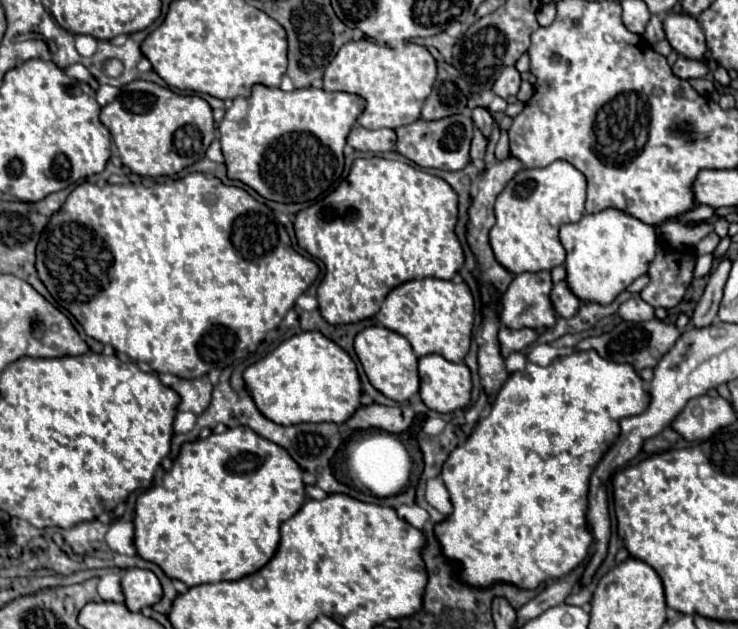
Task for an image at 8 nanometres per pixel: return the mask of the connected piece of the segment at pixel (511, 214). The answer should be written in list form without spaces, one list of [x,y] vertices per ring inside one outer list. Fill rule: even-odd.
[[[565,160],[545,168],[521,168],[495,202],[495,224],[489,232],[489,244],[497,262],[513,274],[553,270],[565,262],[565,248],[559,240],[559,228],[565,222],[577,222],[585,212],[587,182],[585,176]]]

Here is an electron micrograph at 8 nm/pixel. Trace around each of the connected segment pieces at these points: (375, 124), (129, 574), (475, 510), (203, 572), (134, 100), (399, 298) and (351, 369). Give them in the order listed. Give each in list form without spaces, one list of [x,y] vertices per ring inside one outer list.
[[[367,38],[359,42],[347,42],[327,66],[323,76],[323,90],[327,92],[351,92],[367,100],[359,124],[369,130],[399,128],[415,122],[421,116],[421,106],[433,90],[437,78],[437,62],[427,48],[407,42],[399,48],[379,46]]]
[[[129,568],[121,580],[125,604],[133,612],[141,612],[145,606],[153,606],[163,598],[163,588],[159,578],[151,570]]]
[[[573,350],[549,366],[527,362],[523,370],[513,372],[491,404],[489,416],[443,464],[441,478],[449,490],[453,514],[435,526],[435,534],[445,556],[457,558],[465,566],[465,578],[473,586],[513,582],[519,588],[535,590],[549,578],[573,572],[587,558],[593,542],[587,526],[589,476],[619,436],[619,420],[645,412],[649,402],[651,396],[631,364],[605,360],[595,350]]]
[[[247,426],[229,428],[223,434],[211,434],[203,440],[183,444],[161,484],[137,498],[133,520],[135,546],[141,558],[155,562],[169,578],[177,578],[187,586],[239,580],[255,574],[273,558],[281,540],[279,526],[291,518],[303,502],[303,470],[289,452]]]
[[[133,80],[101,110],[101,122],[109,128],[121,162],[139,176],[171,176],[201,160],[215,138],[211,106],[199,96],[177,94],[155,82]]]
[[[421,278],[391,290],[375,318],[381,326],[405,336],[419,358],[439,354],[449,362],[463,362],[471,346],[473,314],[473,294],[465,282],[455,284],[451,280]]]
[[[301,332],[251,364],[243,380],[257,408],[281,426],[301,422],[341,424],[353,416],[361,398],[361,380],[351,356],[321,332]]]

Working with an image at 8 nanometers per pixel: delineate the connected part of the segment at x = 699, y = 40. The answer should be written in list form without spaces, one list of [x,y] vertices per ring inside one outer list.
[[[669,12],[663,20],[663,28],[665,28],[665,34],[667,34],[667,40],[669,44],[681,54],[681,56],[687,56],[687,58],[703,58],[705,54],[705,36],[703,36],[703,30],[699,26],[699,22],[681,12]]]

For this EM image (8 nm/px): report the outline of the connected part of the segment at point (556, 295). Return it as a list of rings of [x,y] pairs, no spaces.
[[[561,280],[553,286],[553,294],[551,294],[551,302],[553,302],[553,308],[559,316],[563,318],[571,318],[575,316],[581,300],[569,290],[569,284],[567,280]]]

